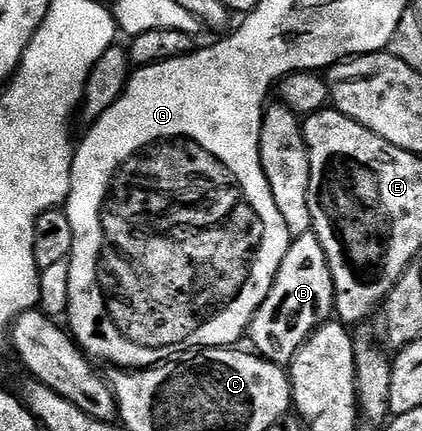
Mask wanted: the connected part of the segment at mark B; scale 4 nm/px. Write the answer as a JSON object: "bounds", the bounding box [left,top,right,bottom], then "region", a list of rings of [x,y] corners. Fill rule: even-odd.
{"bounds":[246,233,335,367],"region":[[[303,233],[286,251],[286,259],[282,259],[282,267],[270,287],[270,295],[266,295],[266,303],[258,307],[252,317],[252,326],[246,330],[247,336],[252,336],[251,348],[267,361],[287,367],[308,336],[333,316],[335,308],[334,279],[322,251],[322,243],[318,243],[315,233]]]}

